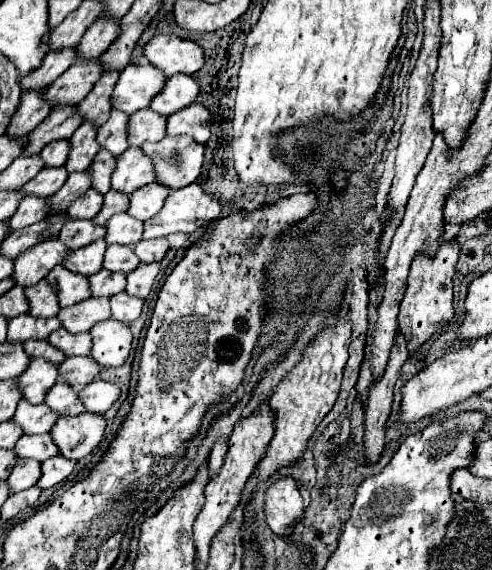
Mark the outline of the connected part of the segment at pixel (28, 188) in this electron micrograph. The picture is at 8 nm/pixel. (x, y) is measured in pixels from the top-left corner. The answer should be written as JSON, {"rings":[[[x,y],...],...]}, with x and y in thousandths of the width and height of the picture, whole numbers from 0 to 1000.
{"rings":[[[112,293],[112,296],[83,296],[79,307],[71,307],[59,321],[51,321],[39,339],[43,342],[75,342],[75,346],[96,346],[120,335],[120,328],[132,321],[136,300],[132,293]]]}

